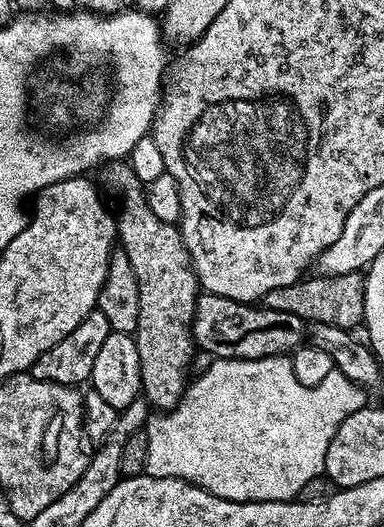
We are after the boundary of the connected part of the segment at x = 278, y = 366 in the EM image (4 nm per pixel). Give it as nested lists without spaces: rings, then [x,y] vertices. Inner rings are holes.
[[[288,356],[267,359],[219,357],[208,363],[210,365],[198,377],[196,374],[174,409],[158,412],[145,422],[145,473],[150,477],[190,481],[211,495],[228,501],[294,500],[311,479],[324,474],[327,447],[331,439],[335,439],[339,423],[367,405],[366,390],[336,371],[315,387],[299,383]]]

